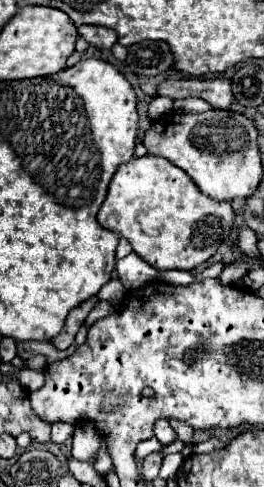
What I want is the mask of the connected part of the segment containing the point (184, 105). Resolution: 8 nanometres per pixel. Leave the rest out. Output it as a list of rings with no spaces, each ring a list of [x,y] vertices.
[[[188,98],[188,100],[176,100],[174,110],[176,112],[208,112],[210,106],[200,98]]]

